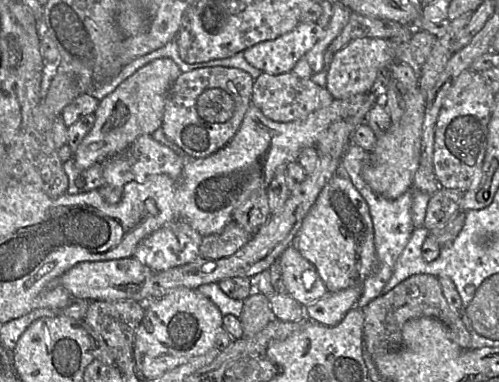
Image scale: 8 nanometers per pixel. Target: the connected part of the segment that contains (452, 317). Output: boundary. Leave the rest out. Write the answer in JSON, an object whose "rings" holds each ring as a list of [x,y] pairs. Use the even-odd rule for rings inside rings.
{"rings":[[[417,274],[402,281],[389,292],[382,293],[361,308],[363,321],[364,353],[375,362],[379,355],[398,350],[403,342],[404,325],[414,319],[431,317],[440,320],[448,328],[452,340],[462,349],[472,349],[472,341],[465,329],[460,313],[450,307],[445,299],[439,278],[429,274]]]}

